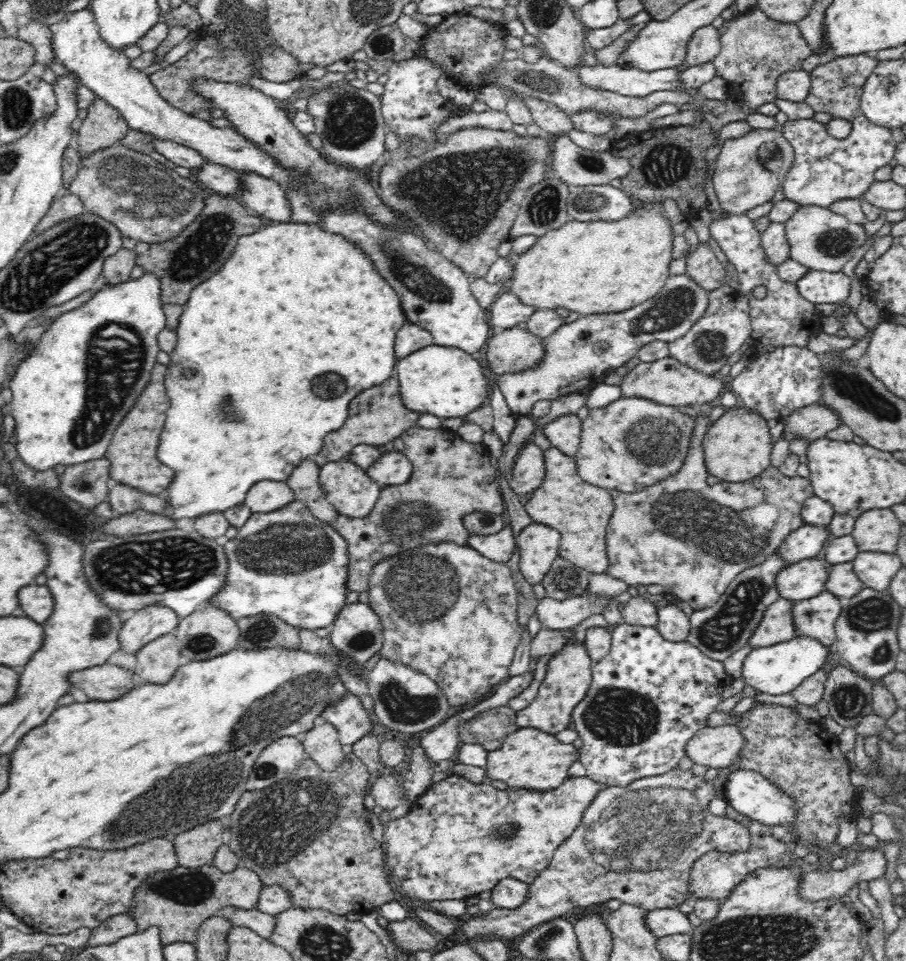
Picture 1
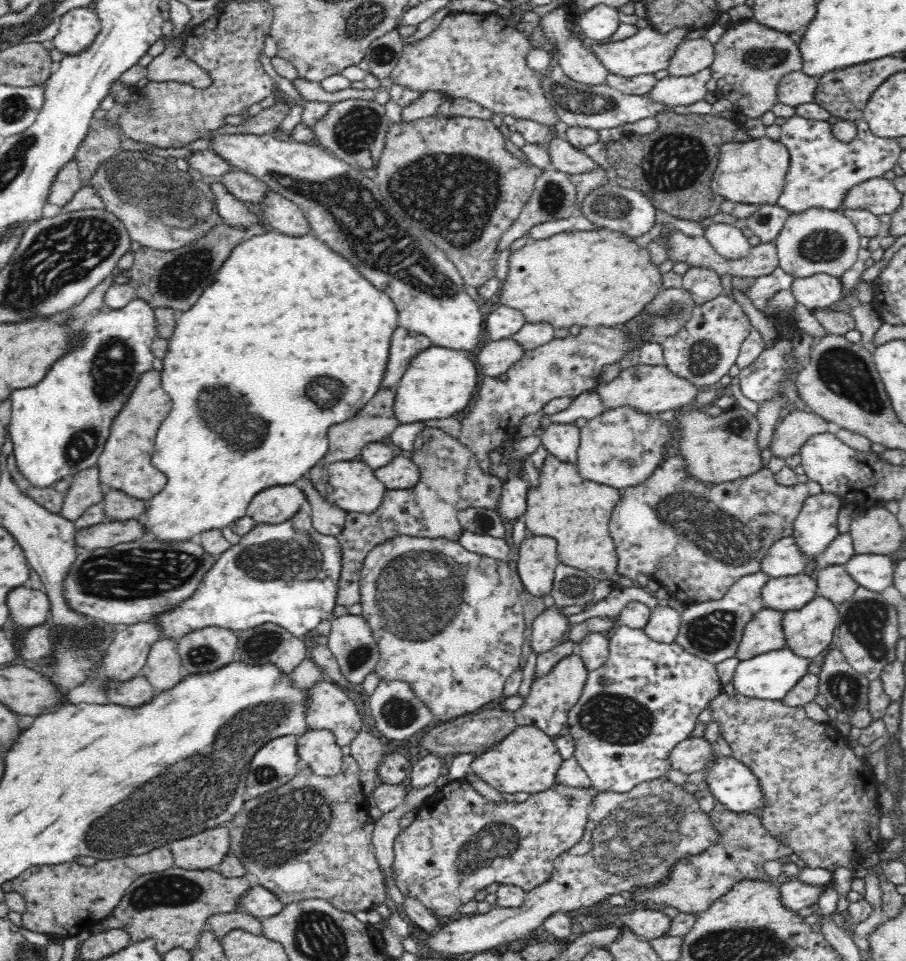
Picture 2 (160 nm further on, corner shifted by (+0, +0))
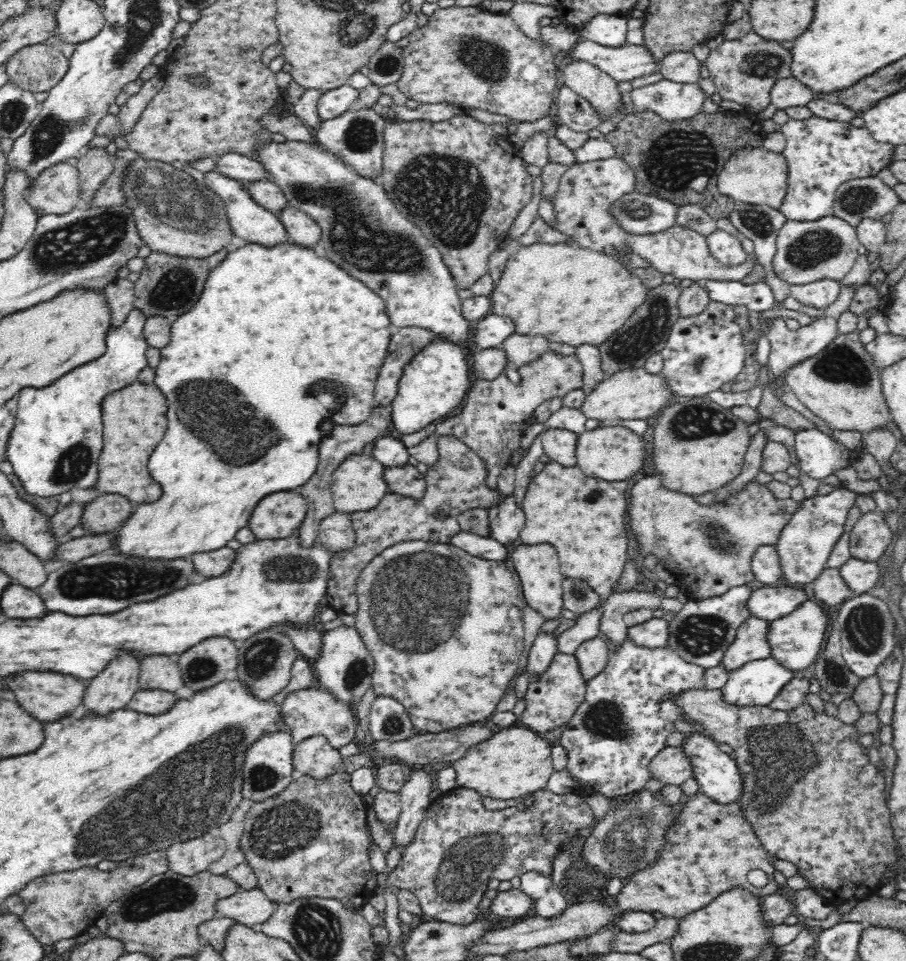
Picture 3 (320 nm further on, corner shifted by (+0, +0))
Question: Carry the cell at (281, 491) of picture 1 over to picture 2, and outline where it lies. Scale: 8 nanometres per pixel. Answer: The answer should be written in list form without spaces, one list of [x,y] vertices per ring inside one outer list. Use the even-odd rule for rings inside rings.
[[[299,485],[273,486],[253,496],[247,515],[254,519],[256,525],[280,524],[306,506],[307,498]]]

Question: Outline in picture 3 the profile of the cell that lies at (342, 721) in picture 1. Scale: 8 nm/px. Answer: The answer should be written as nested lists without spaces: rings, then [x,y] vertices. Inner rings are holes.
[[[311,687],[290,692],[282,700],[280,713],[284,719],[285,730],[292,735],[292,742],[299,743],[311,736],[322,735],[328,739],[332,748],[342,748],[354,743],[356,718],[352,707],[336,701],[328,692]]]

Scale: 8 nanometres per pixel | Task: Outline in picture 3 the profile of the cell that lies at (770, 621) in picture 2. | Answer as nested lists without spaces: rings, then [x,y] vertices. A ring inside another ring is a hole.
[[[750,618],[739,628],[736,638],[724,652],[720,665],[724,671],[733,671],[753,660],[770,657],[770,645],[766,640],[769,623],[760,618]]]

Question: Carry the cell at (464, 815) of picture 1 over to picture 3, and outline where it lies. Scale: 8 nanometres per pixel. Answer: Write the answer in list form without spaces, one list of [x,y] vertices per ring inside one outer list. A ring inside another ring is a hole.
[[[544,788],[533,793],[533,800],[534,806],[531,809],[518,810],[516,806],[510,806],[490,811],[484,806],[480,793],[474,789],[450,789],[428,807],[412,844],[403,850],[397,867],[390,872],[388,884],[414,894],[423,916],[429,920],[457,925],[476,922],[476,919],[485,915],[480,902],[488,890],[490,880],[516,882],[532,870],[552,874],[552,864],[560,852],[560,846],[578,834],[579,828],[589,827],[594,820],[584,796],[576,792],[561,795]]]

